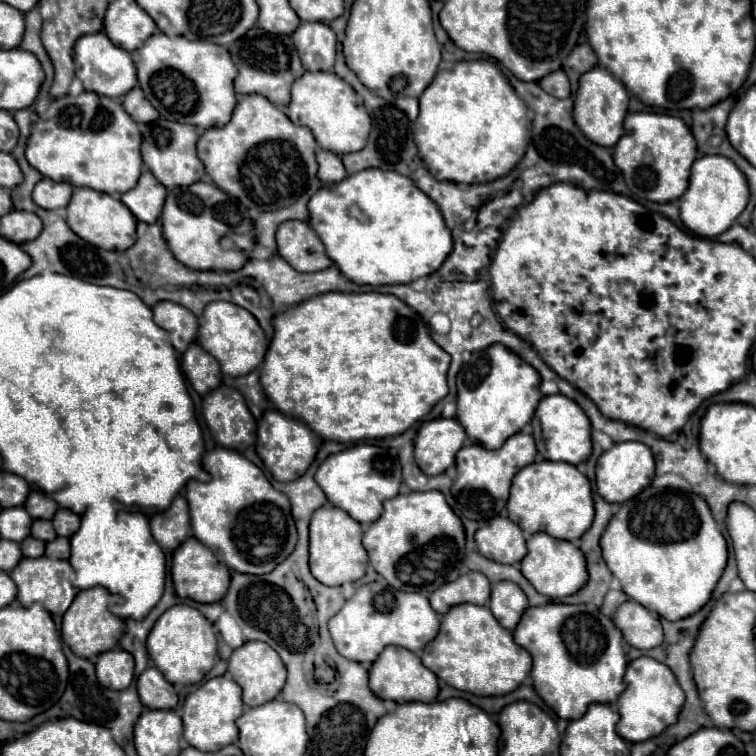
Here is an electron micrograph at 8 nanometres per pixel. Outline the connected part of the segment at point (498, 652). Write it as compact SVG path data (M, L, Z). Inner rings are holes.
M458 604L442 616L438 636L424 648L422 662L440 680L476 696L502 696L516 690L530 674L532 656L516 646L512 632L504 630L486 606Z

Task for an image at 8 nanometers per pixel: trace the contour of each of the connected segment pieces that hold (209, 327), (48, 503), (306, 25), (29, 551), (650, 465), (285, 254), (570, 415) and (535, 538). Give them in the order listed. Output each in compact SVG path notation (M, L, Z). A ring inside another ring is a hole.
M210 302L200 316L198 344L208 350L218 362L224 374L228 376L244 376L252 372L266 354L266 338L258 320L244 308L232 302Z
M34 490L34 492L30 492L24 508L28 510L28 514L30 514L32 518L52 520L54 514L56 514L56 510L58 510L58 504L56 504L48 494L44 494L44 492L40 492L40 490Z
M302 22L292 34L306 70L332 70L336 60L336 34L324 22Z
M26 538L24 542L20 542L20 548L22 548L22 554L26 556L26 558L38 558L38 556L42 556L44 554L44 548L46 548L46 544L44 542L40 542L38 538Z
M620 442L606 450L596 464L596 488L606 502L626 502L644 490L654 478L654 456L642 442Z
M284 222L276 232L276 242L278 254L298 272L318 272L334 264L328 258L322 240L308 222Z
M554 394L554 396L544 396L536 408L534 420L540 424L542 430L542 442L544 442L544 458L546 460L556 460L556 462L568 462L568 464L580 464L592 454L592 438L590 438L590 422L584 410L580 406L564 396L564 394Z
M538 532L528 538L528 554L520 562L522 574L532 582L532 586L550 598L566 598L576 594L584 582L588 582L588 568L584 562L584 552L572 542L552 538L550 534Z

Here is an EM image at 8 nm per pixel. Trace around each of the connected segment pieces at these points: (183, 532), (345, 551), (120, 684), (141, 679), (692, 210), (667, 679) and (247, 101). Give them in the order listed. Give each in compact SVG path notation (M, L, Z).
M176 496L172 506L150 520L152 536L164 550L176 550L184 538L190 534L190 514L184 496Z
M322 506L310 522L310 570L314 578L326 586L342 586L356 582L366 574L368 554L362 546L362 524L336 506Z
M122 648L108 650L98 656L96 678L110 690L126 690L134 678L134 658Z
M154 666L138 676L138 696L146 708L174 708L178 704L174 686Z
M718 154L700 156L692 164L688 190L678 198L680 218L684 226L694 234L714 238L734 224L738 214L746 208L748 198L750 198L748 180L730 158Z
M640 656L632 660L626 668L624 674L626 690L618 698L618 712L620 712L620 722L616 724L616 732L630 742L644 742L650 740L658 734L662 734L668 726L678 722L678 714L684 706L684 692L672 674L672 670L648 656Z
M262 94L244 96L232 114L232 120L222 128L208 128L198 140L198 158L206 166L206 174L212 178L220 190L238 198L248 208L258 210L278 210L294 204L308 188L308 182L316 178L318 162L316 162L316 140L306 126L296 126L292 120L278 110L268 98Z

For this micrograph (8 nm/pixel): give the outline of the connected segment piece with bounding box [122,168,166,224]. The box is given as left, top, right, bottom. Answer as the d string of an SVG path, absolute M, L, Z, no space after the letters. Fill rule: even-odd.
M144 168L138 184L122 194L122 202L130 208L130 212L146 222L146 224L154 224L160 214L162 214L162 206L164 206L164 198L166 198L166 188L160 186L160 182L156 182L154 174L150 170Z

